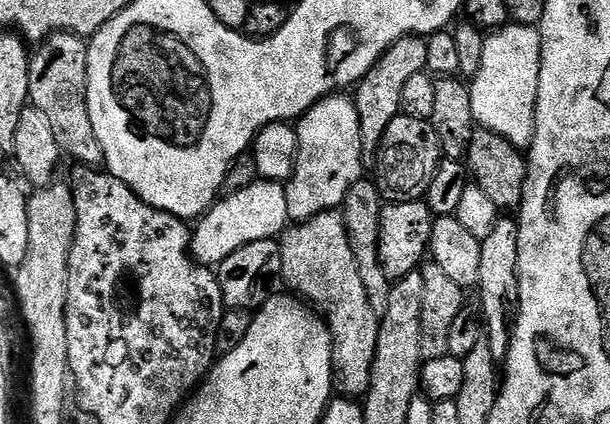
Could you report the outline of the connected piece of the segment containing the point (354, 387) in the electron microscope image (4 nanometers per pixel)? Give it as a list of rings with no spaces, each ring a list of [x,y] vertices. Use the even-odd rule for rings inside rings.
[[[341,211],[320,213],[309,221],[293,223],[281,234],[281,268],[280,280],[290,285],[298,298],[304,299],[323,318],[332,337],[333,372],[335,389],[347,399],[359,399],[369,392],[371,371],[374,369],[375,350],[378,347],[378,327],[380,320],[375,316],[366,287],[359,275],[351,243],[347,239],[345,214]]]

